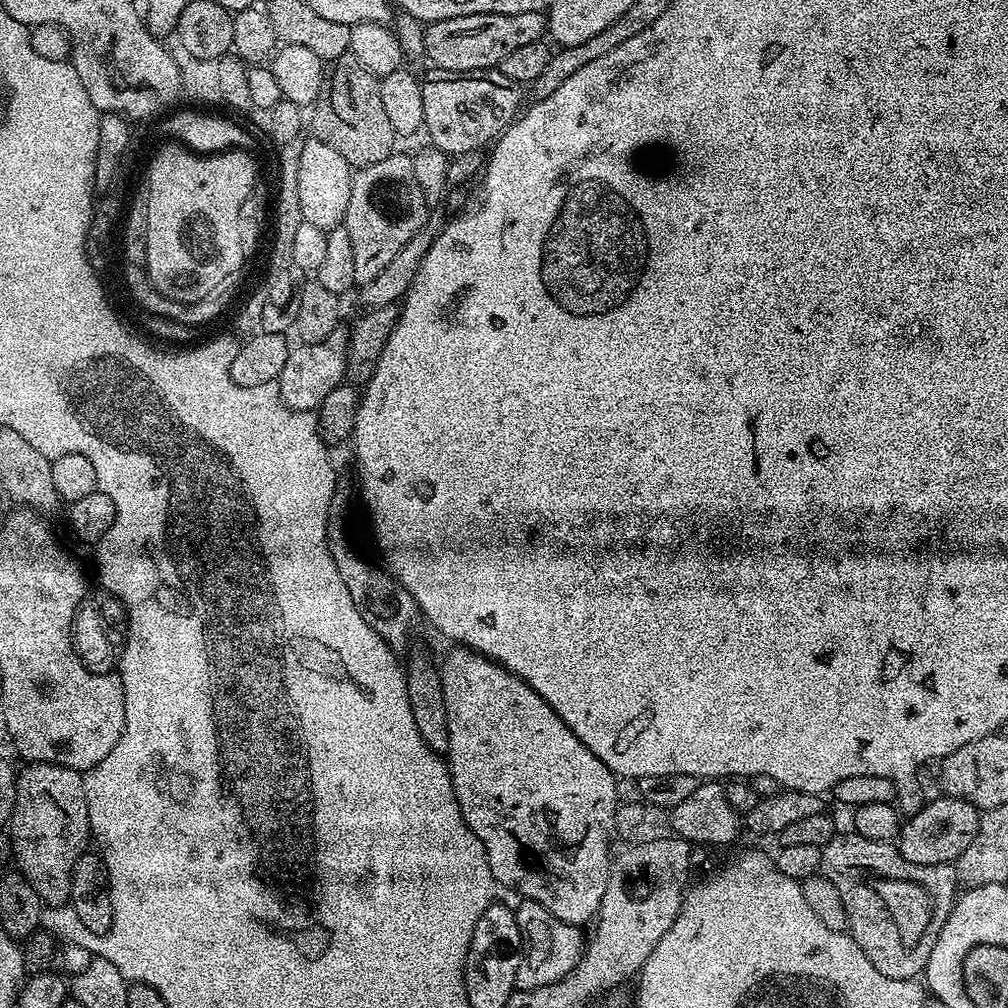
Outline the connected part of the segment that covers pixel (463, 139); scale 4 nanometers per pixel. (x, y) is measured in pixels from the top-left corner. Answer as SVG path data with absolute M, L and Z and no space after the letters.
M456 74L451 78L444 78L448 80L427 80L425 79L422 83L422 114L424 115L424 128L430 139L431 147L442 150L448 153L449 157L457 156L463 152L475 152L479 153L481 151L480 147L485 144L485 146L491 145L493 141L499 137L500 133L516 119L518 113L521 111L520 108L520 92L522 92L521 85L513 84L511 82L499 82L500 84L495 84L492 80L483 80L483 75L480 74Z

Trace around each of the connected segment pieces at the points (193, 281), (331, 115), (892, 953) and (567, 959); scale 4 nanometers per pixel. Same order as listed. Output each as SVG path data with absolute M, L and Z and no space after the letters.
M168 142L165 144L165 148L160 148L153 154L152 161L148 164L146 183L149 186L149 229L146 230L146 260L143 267L148 269L150 282L159 292L166 294L166 298L174 298L182 304L189 304L190 302L198 302L204 296L212 294L213 288L221 287L222 282L229 279L230 269L240 261L240 235L234 230L234 221L238 218L241 198L257 187L256 164L248 157L250 156L249 153L244 150L201 154L193 152L179 142Z
M349 59L348 64L340 62L331 69L324 90L317 98L310 112L310 132L315 139L326 142L326 146L338 150L346 158L349 166L355 170L374 166L382 158L393 155L392 148L398 143L394 126L390 126L390 117L382 107L380 82L361 66L357 60Z
M837 834L832 837L829 844L825 844L821 854L820 872L830 882L834 882L834 887L838 890L838 895L842 898L842 906L846 906L846 918L848 919L848 932L854 942L858 942L858 946L862 950L862 954L866 954L866 958L870 958L870 962L874 966L874 970L878 970L881 974L886 974L886 978L894 978L895 980L916 980L923 973L925 966L930 958L930 950L934 950L934 942L938 942L938 934L944 925L944 918L952 912L958 899L958 877L956 869L952 864L915 864L914 862L906 862L906 858L902 858L899 847L892 844L883 844L882 842L870 842L870 838L862 838L855 834Z
M521 899L519 903L520 905L515 905L514 908L522 945L520 965L516 975L517 989L557 984L580 963L586 948L586 936L580 933L583 931L577 925L567 924L554 918L554 914L550 914L550 910L542 907L538 902Z

